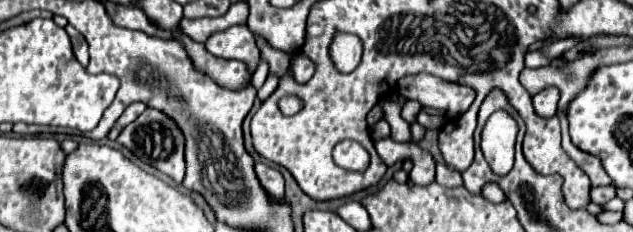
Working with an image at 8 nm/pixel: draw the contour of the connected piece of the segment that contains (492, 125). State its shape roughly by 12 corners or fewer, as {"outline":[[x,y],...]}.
{"outline":[[494,112],[482,152],[497,175],[514,164],[516,120]]}

